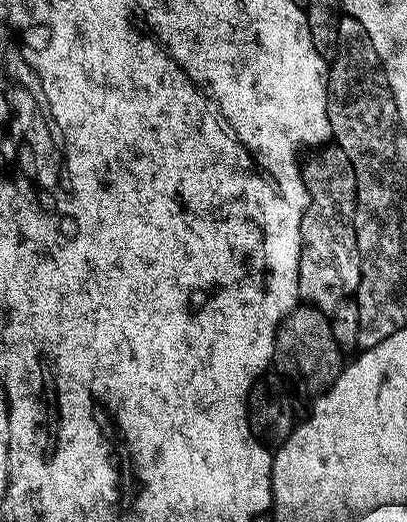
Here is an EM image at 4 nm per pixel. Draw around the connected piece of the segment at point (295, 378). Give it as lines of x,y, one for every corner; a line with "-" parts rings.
296,306
277,329
273,363
276,368
279,366
280,376
286,377
292,384
295,382
310,397
318,397
329,390
345,366
345,355
334,340
330,318
316,307

